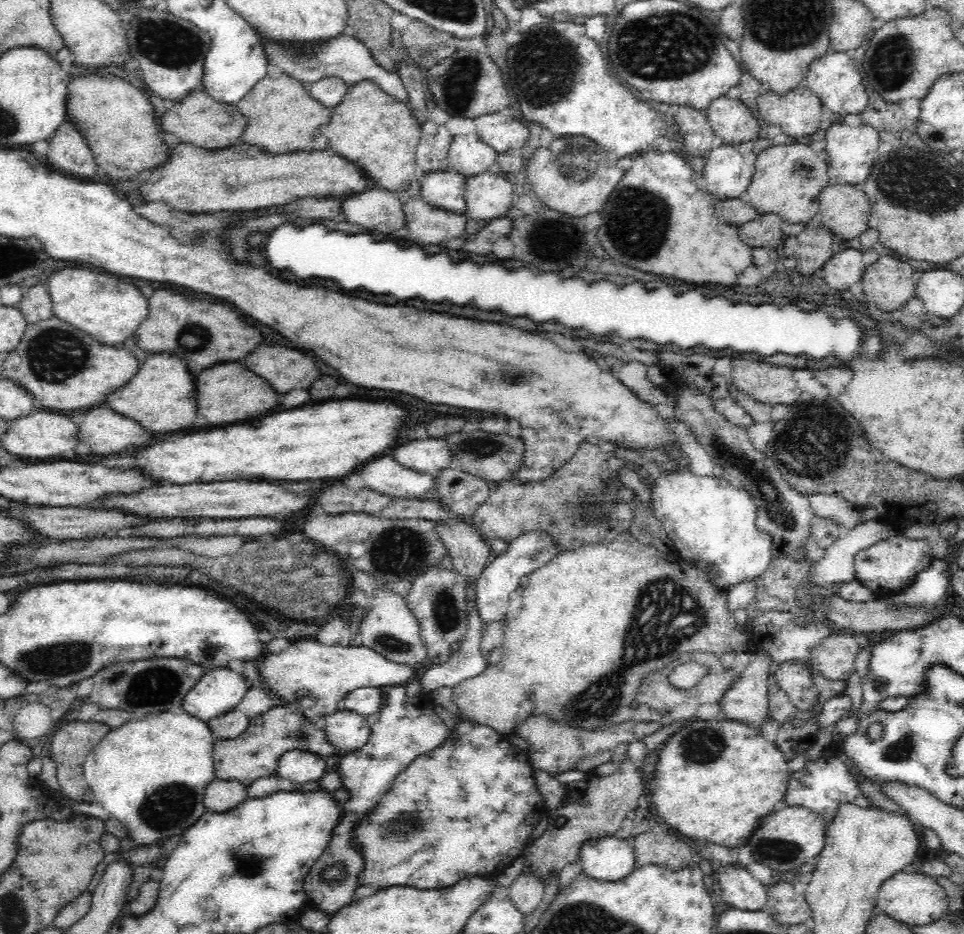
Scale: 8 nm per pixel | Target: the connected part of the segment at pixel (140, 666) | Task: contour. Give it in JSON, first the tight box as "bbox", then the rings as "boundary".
{"bbox":[86,657,204,720],"boundary":[[[154,657],[143,661],[114,663],[92,677],[94,685],[86,700],[98,704],[102,710],[125,710],[131,713],[131,720],[166,711],[177,715],[184,712],[182,703],[185,694],[204,674],[201,666],[179,658]]]}

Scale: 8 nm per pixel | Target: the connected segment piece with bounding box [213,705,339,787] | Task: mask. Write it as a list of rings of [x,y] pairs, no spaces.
[[[275,705],[258,716],[249,717],[248,728],[240,736],[213,741],[215,778],[237,779],[249,787],[258,778],[277,776],[278,758],[290,750],[307,750],[320,757],[339,753],[335,746],[328,742],[325,731],[314,726],[305,715],[287,705]]]

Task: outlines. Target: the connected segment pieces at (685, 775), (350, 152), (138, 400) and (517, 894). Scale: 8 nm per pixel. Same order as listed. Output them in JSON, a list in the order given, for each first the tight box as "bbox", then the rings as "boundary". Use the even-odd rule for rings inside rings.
[{"bbox":[652,717,789,848],"boundary":[[[719,717],[693,719],[674,733],[653,756],[655,776],[652,802],[668,826],[692,840],[708,840],[736,848],[748,842],[760,820],[783,805],[789,785],[788,760],[784,753],[762,737],[754,725]]]},{"bbox":[322,80,421,192],"boundary":[[[370,80],[349,87],[342,102],[333,109],[331,121],[322,128],[330,148],[354,162],[375,188],[412,192],[416,189],[415,154],[421,137],[421,124],[404,102],[384,92]]]},{"bbox":[106,353,198,432],"boundary":[[[166,353],[154,354],[140,366],[136,376],[107,396],[106,406],[152,432],[186,430],[192,428],[198,412],[198,406],[194,406],[194,378],[182,360]]]},{"bbox":[509,872,544,916],"boundary":[[[522,872],[521,876],[509,887],[510,900],[513,900],[514,907],[522,912],[522,915],[530,916],[534,913],[542,901],[544,894],[544,881],[538,879],[536,875],[526,875]]]}]

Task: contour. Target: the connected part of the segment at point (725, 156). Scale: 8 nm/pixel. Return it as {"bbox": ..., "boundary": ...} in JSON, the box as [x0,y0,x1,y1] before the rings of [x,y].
{"bbox":[702,145,752,200],"boundary":[[[721,145],[708,153],[702,180],[716,200],[727,200],[745,194],[752,176],[742,156],[732,146]]]}

